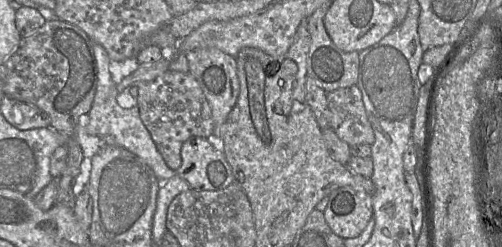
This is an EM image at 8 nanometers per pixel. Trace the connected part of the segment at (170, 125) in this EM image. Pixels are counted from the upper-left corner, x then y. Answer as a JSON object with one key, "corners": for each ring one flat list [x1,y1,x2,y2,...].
{"corners":[[168,70,155,80,138,87,136,97,140,118,149,131,165,163,177,171,181,166,182,144,190,137,212,138,214,121,211,107,190,72]]}

